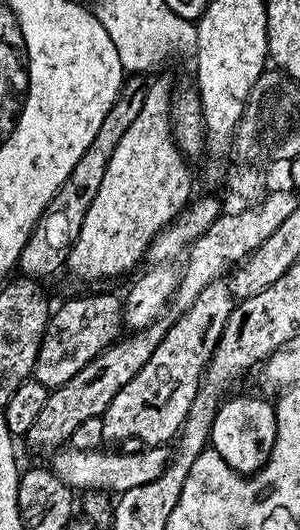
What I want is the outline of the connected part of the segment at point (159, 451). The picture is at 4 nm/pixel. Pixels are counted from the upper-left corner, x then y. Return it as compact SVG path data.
M153 445L138 454L124 454L119 451L102 453L94 450L78 450L71 447L55 450L51 454L50 468L74 491L111 491L119 495L130 491L130 487L142 487L142 483L154 483L170 463L168 445Z

